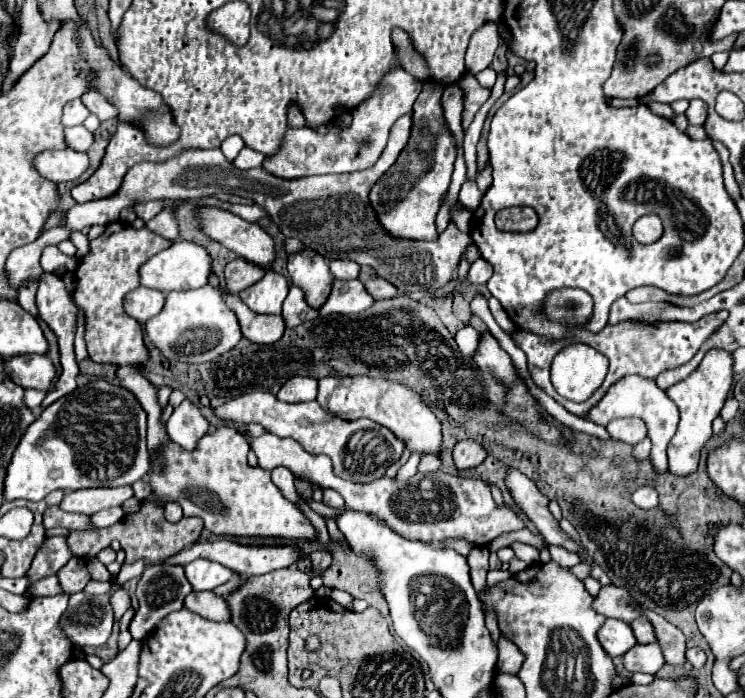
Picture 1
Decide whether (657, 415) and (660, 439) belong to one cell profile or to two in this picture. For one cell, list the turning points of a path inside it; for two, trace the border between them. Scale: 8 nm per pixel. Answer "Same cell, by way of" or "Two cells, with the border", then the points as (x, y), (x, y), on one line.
Same cell, by way of (654, 427)

